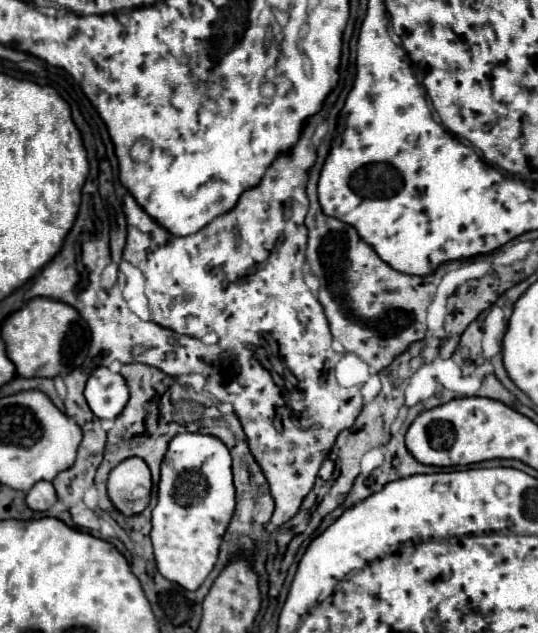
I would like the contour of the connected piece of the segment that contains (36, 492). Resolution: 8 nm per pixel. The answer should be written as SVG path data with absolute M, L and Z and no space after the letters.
M37 482L29 492L27 492L27 506L31 510L37 510L37 512L45 512L49 510L55 502L57 502L57 494L55 494L55 488L51 482Z

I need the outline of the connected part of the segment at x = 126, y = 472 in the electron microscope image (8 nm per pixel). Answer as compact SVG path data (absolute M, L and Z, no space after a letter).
M137 456L117 464L109 472L107 492L113 506L123 516L139 514L151 498L151 474L147 464Z

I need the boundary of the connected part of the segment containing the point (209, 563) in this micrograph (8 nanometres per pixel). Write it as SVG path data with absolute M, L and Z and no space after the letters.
M175 434L161 462L157 506L151 514L151 542L159 572L187 590L197 590L217 562L233 510L235 488L225 444L211 434Z

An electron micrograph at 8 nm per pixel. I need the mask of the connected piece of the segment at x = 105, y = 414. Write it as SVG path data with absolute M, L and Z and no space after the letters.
M99 366L87 380L85 398L95 416L103 420L115 418L129 400L129 388L125 388L125 378Z

